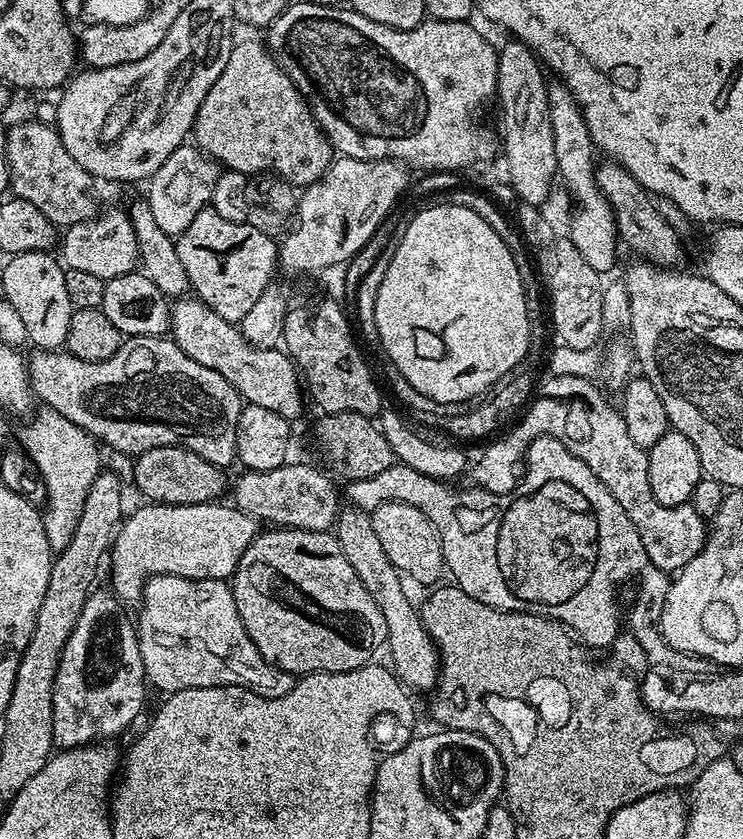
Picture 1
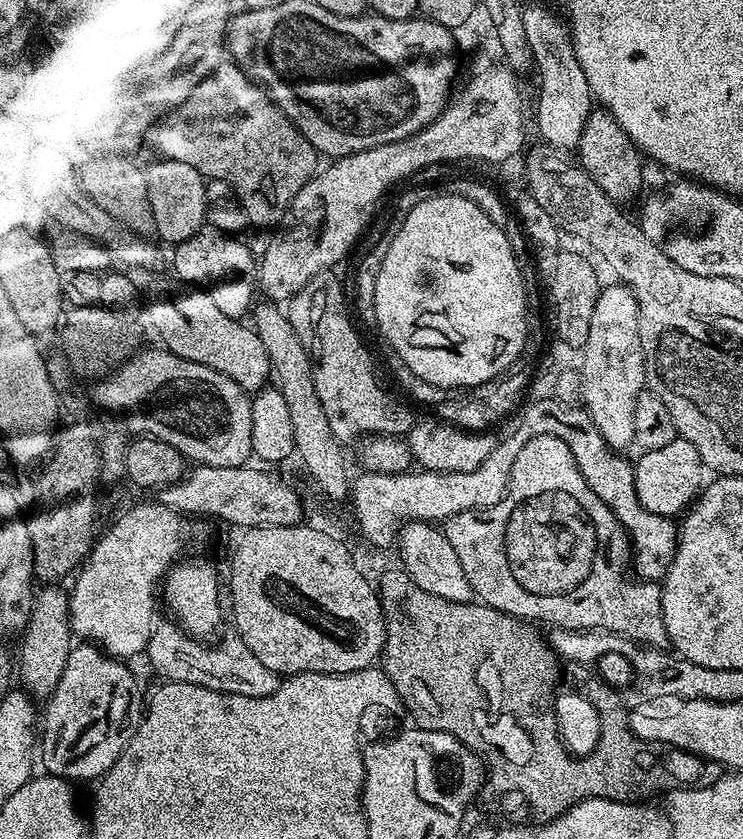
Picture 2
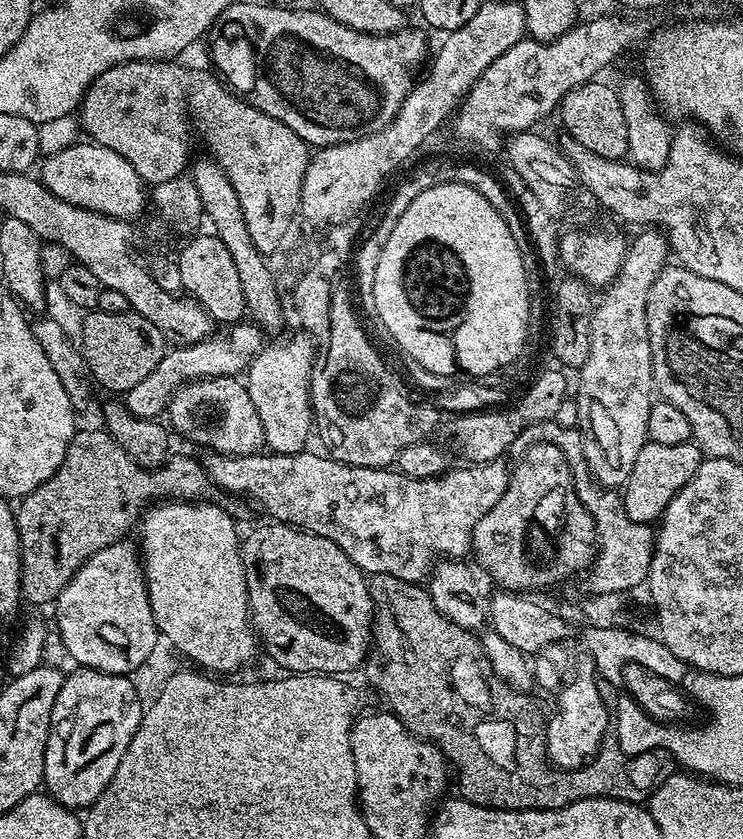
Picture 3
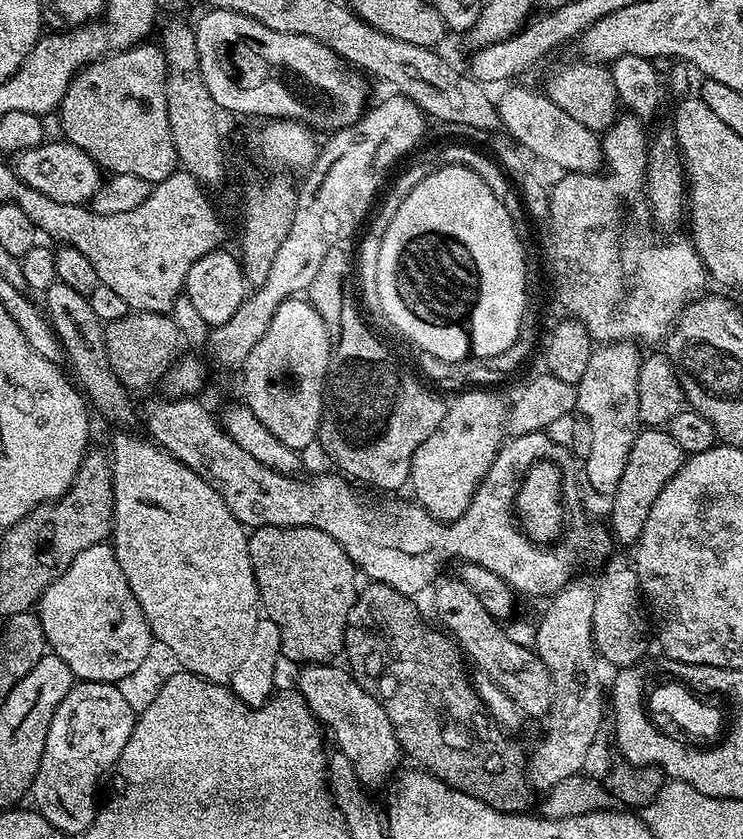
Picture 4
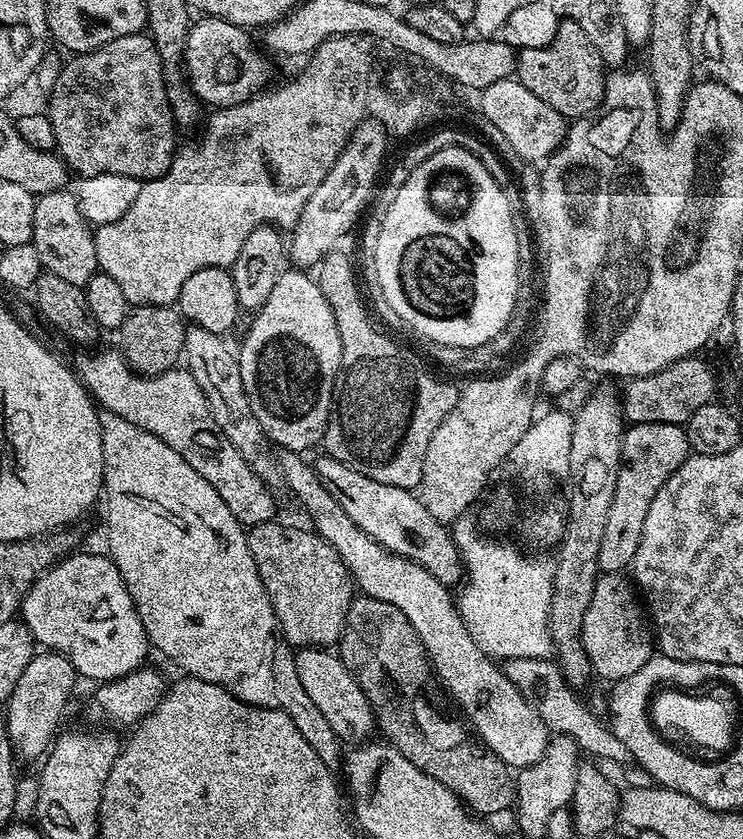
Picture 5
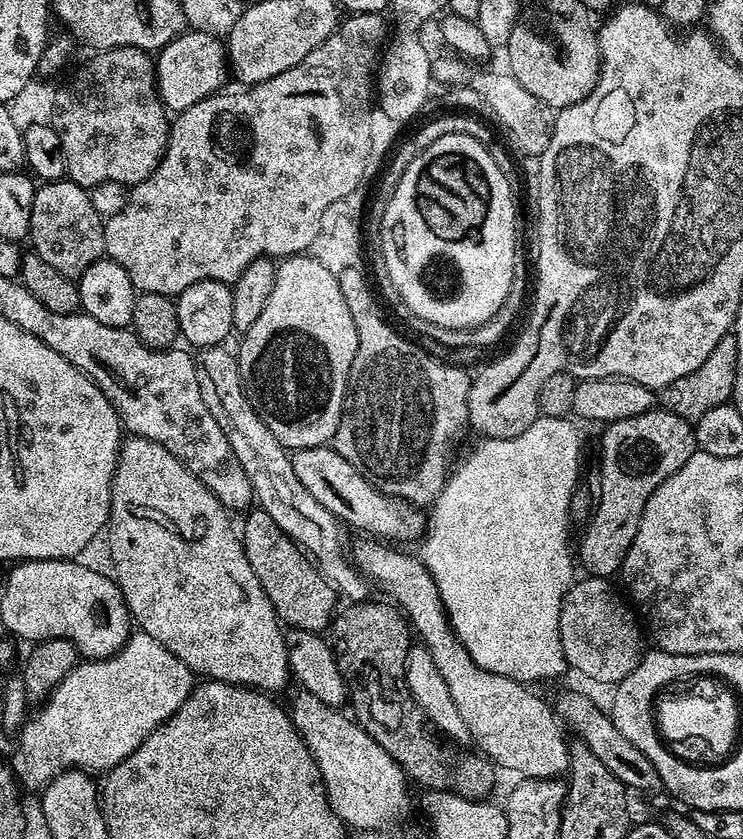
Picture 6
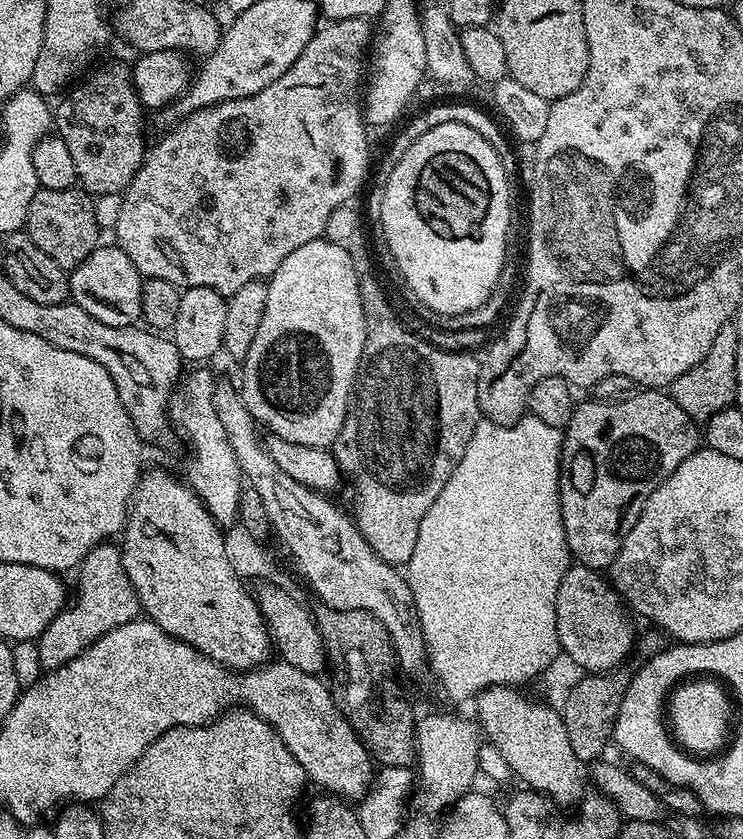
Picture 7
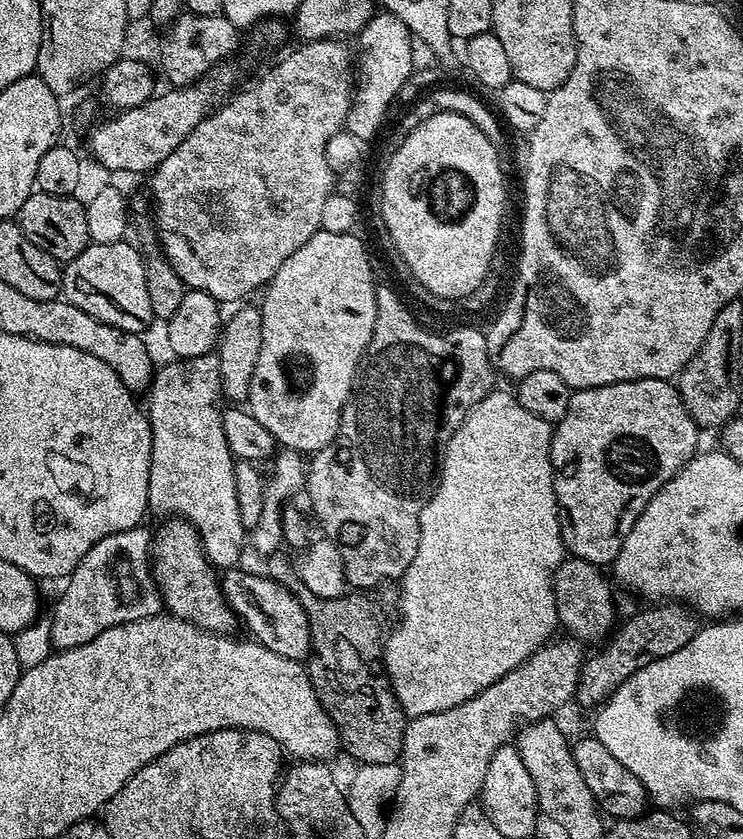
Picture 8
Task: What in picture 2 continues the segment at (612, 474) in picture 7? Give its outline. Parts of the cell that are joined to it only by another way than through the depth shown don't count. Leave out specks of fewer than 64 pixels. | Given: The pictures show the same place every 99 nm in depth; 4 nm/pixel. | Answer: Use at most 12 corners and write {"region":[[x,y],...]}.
{"region":[[677,438],[643,453],[634,486],[650,514],[679,517],[701,495],[698,450]]}

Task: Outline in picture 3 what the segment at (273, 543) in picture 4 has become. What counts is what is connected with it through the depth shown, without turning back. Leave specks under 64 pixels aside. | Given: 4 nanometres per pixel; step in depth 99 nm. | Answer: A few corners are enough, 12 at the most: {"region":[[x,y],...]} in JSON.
{"region":[[243,537],[251,627],[288,674],[348,674],[365,573],[330,538]]}

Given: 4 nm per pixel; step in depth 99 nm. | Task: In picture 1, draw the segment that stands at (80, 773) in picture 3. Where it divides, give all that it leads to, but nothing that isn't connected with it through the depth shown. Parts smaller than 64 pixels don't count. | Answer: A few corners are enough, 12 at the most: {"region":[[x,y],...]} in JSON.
{"region":[[93,591],[54,678],[54,745],[124,732],[144,708],[137,629]]}

